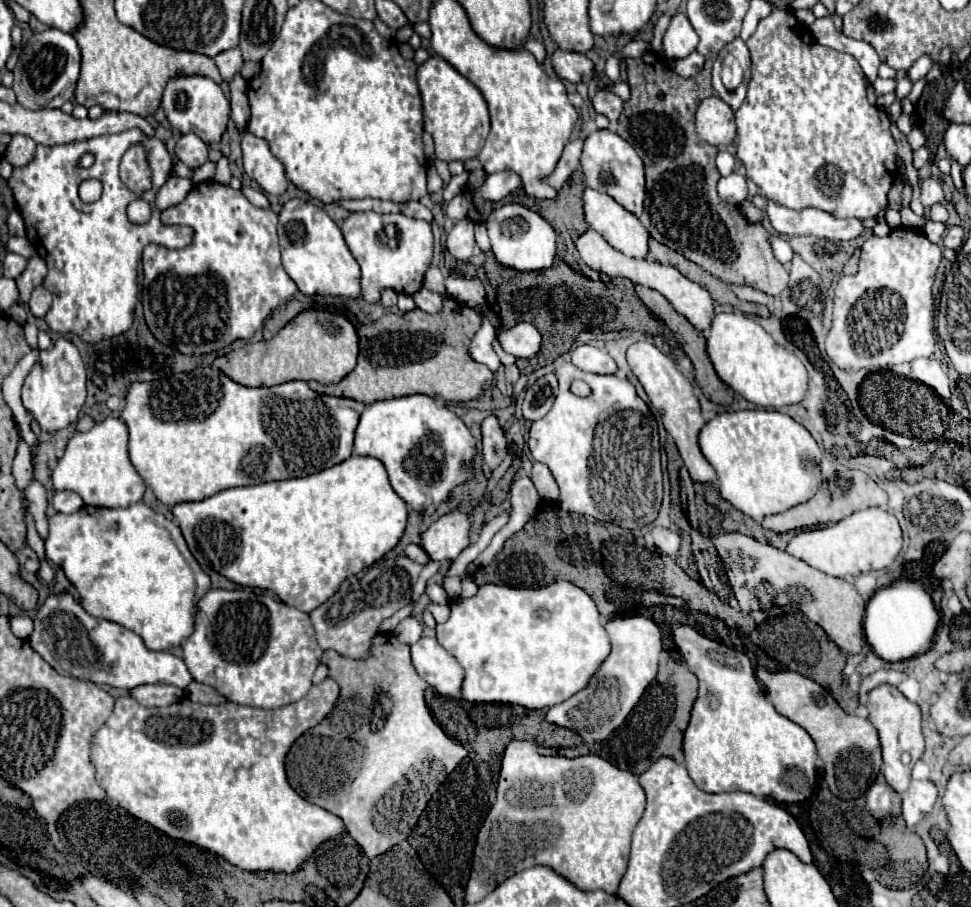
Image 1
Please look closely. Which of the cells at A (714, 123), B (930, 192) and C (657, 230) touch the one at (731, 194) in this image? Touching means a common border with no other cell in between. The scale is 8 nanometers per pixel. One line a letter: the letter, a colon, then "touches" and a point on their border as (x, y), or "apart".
A: apart
B: apart
C: touches (721, 197)

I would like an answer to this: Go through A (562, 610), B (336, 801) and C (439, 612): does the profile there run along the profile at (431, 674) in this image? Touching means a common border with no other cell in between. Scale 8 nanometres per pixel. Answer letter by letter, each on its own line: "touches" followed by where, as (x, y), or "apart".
A: touches (457, 662)
B: touches (415, 668)
C: apart

